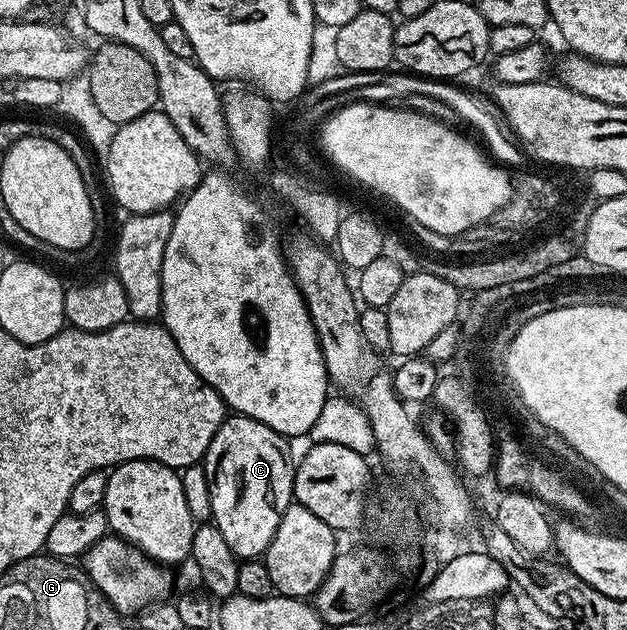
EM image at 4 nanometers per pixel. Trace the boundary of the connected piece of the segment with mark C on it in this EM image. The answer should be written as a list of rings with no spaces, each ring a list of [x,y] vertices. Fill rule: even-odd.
[[[231,414],[224,419],[217,434],[213,434],[213,442],[209,442],[209,450],[203,456],[201,465],[208,478],[209,498],[212,499],[211,520],[221,530],[225,542],[229,542],[229,550],[233,550],[240,561],[254,560],[266,553],[269,542],[273,542],[273,534],[277,534],[277,526],[281,526],[285,510],[293,503],[295,464],[287,444],[290,444],[288,437],[269,426],[248,416]]]

